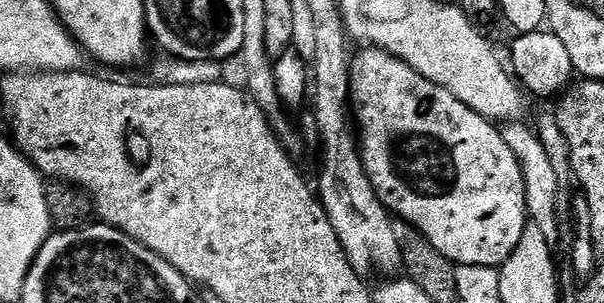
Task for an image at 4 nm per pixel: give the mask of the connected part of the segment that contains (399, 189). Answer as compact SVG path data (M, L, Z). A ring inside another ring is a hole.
M373 48L359 50L362 51L359 54L357 51L350 60L350 104L352 118L356 123L356 137L362 155L362 163L376 196L386 205L391 215L412 224L430 241L432 248L436 248L436 252L440 252L440 256L444 256L452 264L501 267L502 263L508 261L512 256L516 244L520 244L520 236L524 236L528 225L524 176L520 172L520 164L516 160L516 156L512 156L512 148L508 148L508 144L504 144L501 129L491 119L480 116L472 108L468 108L468 104L456 100L456 96L452 96L452 92L432 84L432 80L420 76L420 72L416 72L398 58L392 57L388 51Z

